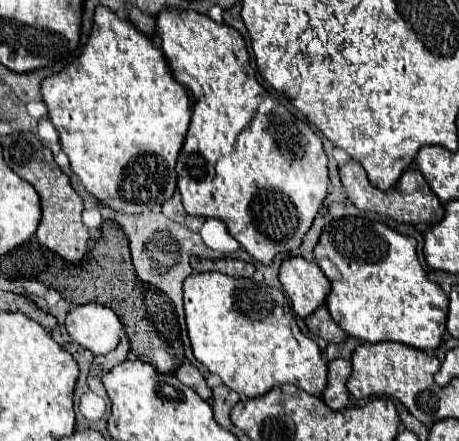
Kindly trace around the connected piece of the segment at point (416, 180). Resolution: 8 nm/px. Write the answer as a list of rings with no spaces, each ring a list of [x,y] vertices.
[[[349,160],[349,162],[341,164],[339,166],[339,176],[341,176],[343,190],[347,192],[347,198],[359,210],[377,212],[381,216],[387,216],[387,218],[393,218],[393,220],[405,222],[405,224],[435,224],[435,222],[439,222],[443,218],[443,204],[431,192],[429,184],[421,176],[421,172],[415,170],[415,168],[405,170],[391,190],[379,190],[379,188],[375,188],[367,180],[367,174],[365,174],[363,166],[359,162],[355,162],[355,160]]]

